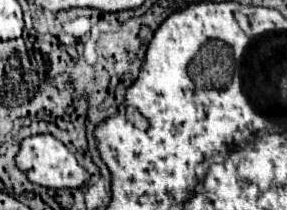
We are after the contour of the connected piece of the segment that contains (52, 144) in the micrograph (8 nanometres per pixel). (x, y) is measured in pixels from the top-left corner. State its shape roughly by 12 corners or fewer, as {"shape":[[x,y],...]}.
{"shape":[[53,135],[27,137],[17,165],[33,183],[79,189],[89,173]]}

